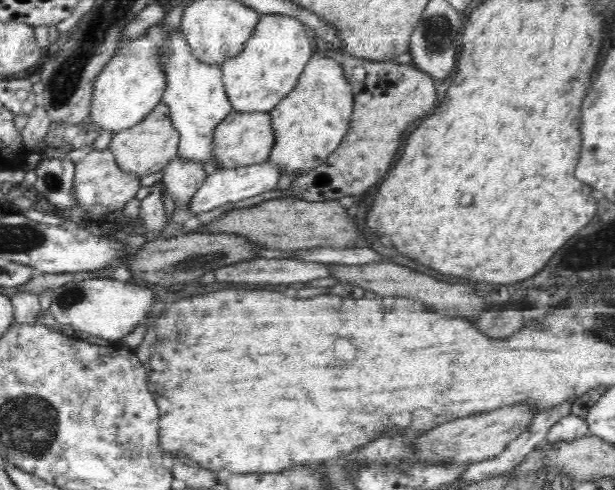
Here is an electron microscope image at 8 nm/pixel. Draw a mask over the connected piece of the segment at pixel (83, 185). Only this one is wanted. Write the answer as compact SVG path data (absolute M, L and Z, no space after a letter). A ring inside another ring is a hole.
M109 146L103 150L94 149L75 164L75 195L78 196L83 212L93 223L111 211L124 209L137 196L141 177L138 172L122 169L117 163L116 153Z

